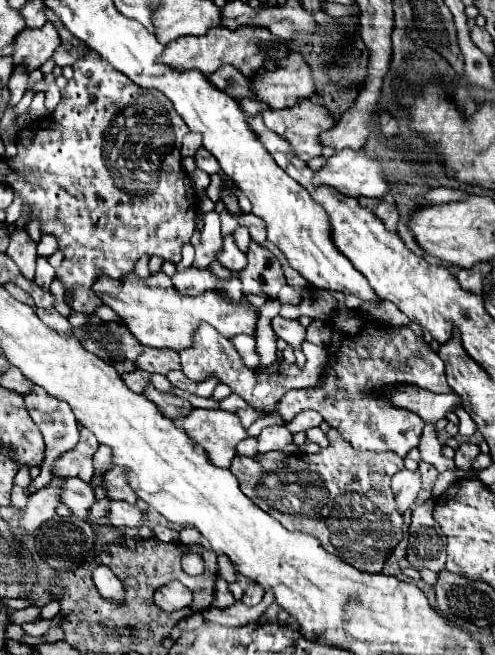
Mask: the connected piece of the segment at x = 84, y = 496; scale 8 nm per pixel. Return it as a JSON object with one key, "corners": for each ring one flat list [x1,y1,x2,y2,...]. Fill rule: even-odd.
{"corners":[[68,479,64,485,64,493,62,493,62,501,72,509,72,513,76,517,88,519,90,507,96,503,96,495,94,495,94,487,90,481,82,481,82,479]]}

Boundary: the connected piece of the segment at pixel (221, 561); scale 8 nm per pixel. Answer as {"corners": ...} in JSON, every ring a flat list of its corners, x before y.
{"corners":[[218,555,218,575,226,581,226,583,236,583,236,569,232,565,232,561,228,561,228,557]]}

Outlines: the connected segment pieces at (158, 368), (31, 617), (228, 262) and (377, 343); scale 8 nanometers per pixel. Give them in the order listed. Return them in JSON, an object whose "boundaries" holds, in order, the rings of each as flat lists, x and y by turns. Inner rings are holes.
{"boundaries":[[[144,347,144,353,138,357,136,365,148,373,166,375,172,369,180,369,180,359,174,349,152,349]],[[32,605,32,607,28,607,28,609,20,609,20,611,16,611,16,609,10,609,8,613,10,613,10,619,12,619,12,623,24,625,24,623,40,621,40,619,42,619,42,617,40,617,40,611,42,611,42,607,36,607,36,605]],[[226,235,226,237,224,237,224,249,222,249,218,261,220,261,226,269,230,269,230,271,234,271,234,273,244,269,244,265,246,265,246,255,238,249,238,245,236,245,236,241,234,241,232,235]],[[338,301,336,315,332,319,332,339,328,343,328,363,324,375,316,387,292,389,278,403,274,413,282,415,290,423,300,411,318,411,334,429,342,433,346,441,364,451,392,451,406,457,410,449,418,447,424,421,408,413,408,409,396,407,384,395,386,387,418,385,432,393,450,393,446,383,444,361,438,353,418,337,410,327,384,327,368,321,356,309,348,309,344,301]]]}

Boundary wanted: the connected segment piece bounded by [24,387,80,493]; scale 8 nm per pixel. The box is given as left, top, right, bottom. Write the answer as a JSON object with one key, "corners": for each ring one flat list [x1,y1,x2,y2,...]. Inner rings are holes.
{"corners":[[36,387,30,395,24,397,26,399,26,407,30,409,28,413,32,415,32,419,38,423,42,435,44,435,44,443,46,443,46,455,44,455,44,463,42,463,42,471,40,475,30,483,30,493,46,487,52,479,52,469,54,469,54,463,56,459,62,457,62,453,74,449,74,445,78,443,80,439,80,433,78,433,78,427,76,427,76,419,74,419,74,413,70,409,70,405,50,393,46,393,42,387]]}

